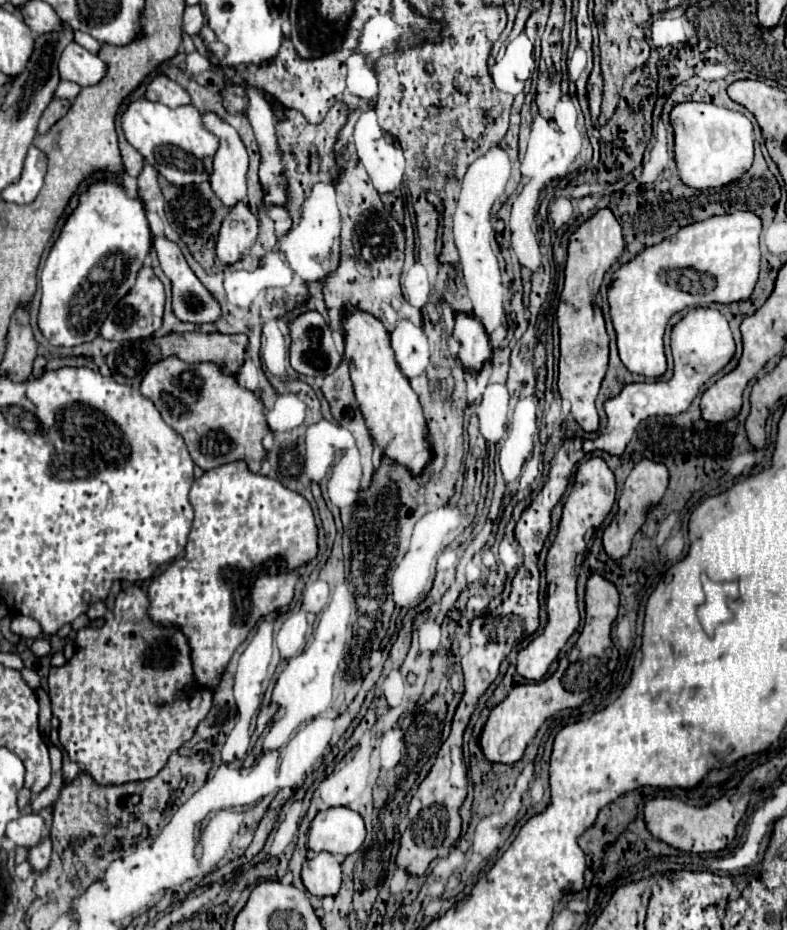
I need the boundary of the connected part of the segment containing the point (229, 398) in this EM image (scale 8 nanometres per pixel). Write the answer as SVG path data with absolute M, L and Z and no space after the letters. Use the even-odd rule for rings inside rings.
M172 356L148 370L140 382L140 392L154 402L164 422L184 438L194 464L202 470L234 460L244 460L252 472L260 470L264 458L262 438L266 432L262 402L254 392L238 386L234 376L222 374L220 366L210 362L186 364Z

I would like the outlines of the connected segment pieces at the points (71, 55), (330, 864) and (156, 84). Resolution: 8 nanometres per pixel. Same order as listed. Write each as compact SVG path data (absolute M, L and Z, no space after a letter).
M76 42L64 48L58 62L58 70L62 80L72 80L80 86L92 86L100 82L100 78L104 78L106 74L104 62L96 54L78 46Z
M330 852L308 858L302 866L302 882L314 896L334 896L340 890L340 860Z
M164 74L154 76L154 80L148 84L146 88L146 98L152 102L160 102L166 104L170 108L178 108L178 106L186 106L190 104L190 96L188 92L174 80L170 80Z

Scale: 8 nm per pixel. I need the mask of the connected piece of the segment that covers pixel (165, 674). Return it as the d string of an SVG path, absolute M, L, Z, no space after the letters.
M130 586L130 588L124 588L118 598L116 598L116 606L112 612L108 612L106 616L106 622L102 628L90 628L90 634L88 634L88 640L86 640L86 632L80 636L76 636L74 644L76 644L76 652L74 656L60 668L50 668L50 674L48 674L48 694L52 698L52 712L54 716L58 716L60 720L60 744L64 746L64 750L68 752L70 760L76 762L84 772L88 772L96 782L100 784L122 784L122 782L138 782L138 780L146 780L146 778L152 778L156 776L168 756L178 750L196 730L198 722L208 714L210 706L212 706L212 692L206 688L206 686L194 686L190 690L186 690L186 686L194 680L194 668L192 668L192 650L188 646L188 638L184 636L182 628L180 626L164 626L164 624L158 624L154 622L150 616L148 616L148 606L150 606L150 600L148 600L148 594L140 588L140 586Z

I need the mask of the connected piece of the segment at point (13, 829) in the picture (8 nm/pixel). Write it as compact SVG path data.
M26 814L16 820L12 820L6 828L6 836L16 844L16 846L26 846L32 848L40 838L44 836L44 820L38 814Z

